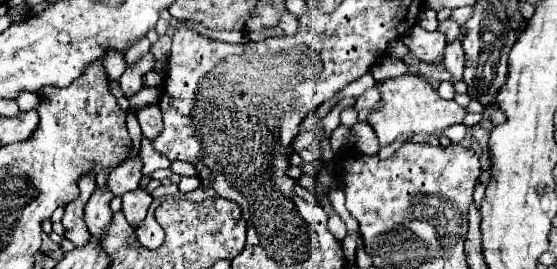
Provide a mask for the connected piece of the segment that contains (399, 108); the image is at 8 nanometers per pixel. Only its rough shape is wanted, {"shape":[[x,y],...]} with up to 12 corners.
{"shape":[[414,74],[378,86],[368,116],[380,146],[406,132],[440,138],[466,110]]}

